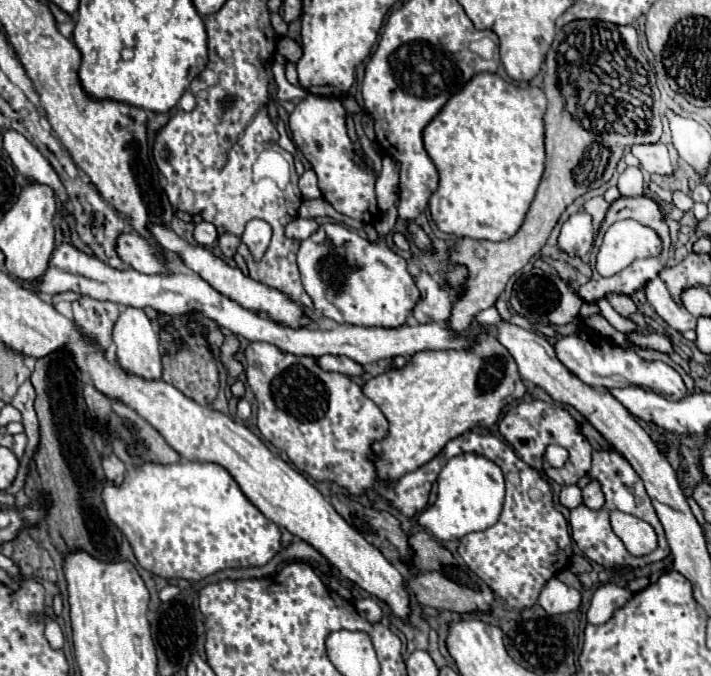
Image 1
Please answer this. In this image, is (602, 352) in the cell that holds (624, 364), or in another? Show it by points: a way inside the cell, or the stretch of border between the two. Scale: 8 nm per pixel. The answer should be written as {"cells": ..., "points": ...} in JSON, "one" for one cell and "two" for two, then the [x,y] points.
{"cells":"one","points":[[612,362]]}

